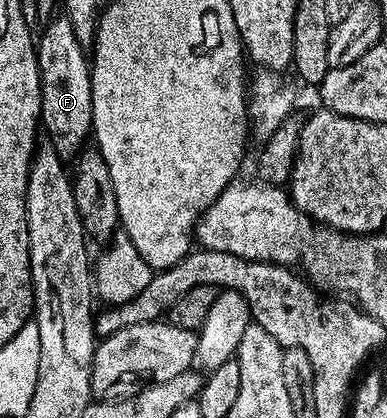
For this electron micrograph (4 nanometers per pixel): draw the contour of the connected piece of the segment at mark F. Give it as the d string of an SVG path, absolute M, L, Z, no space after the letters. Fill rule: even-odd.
M53 17L44 24L45 31L36 40L37 60L41 70L41 122L47 141L59 153L62 161L73 161L80 156L85 142L93 134L93 90L91 63L86 48L75 37L71 21Z

